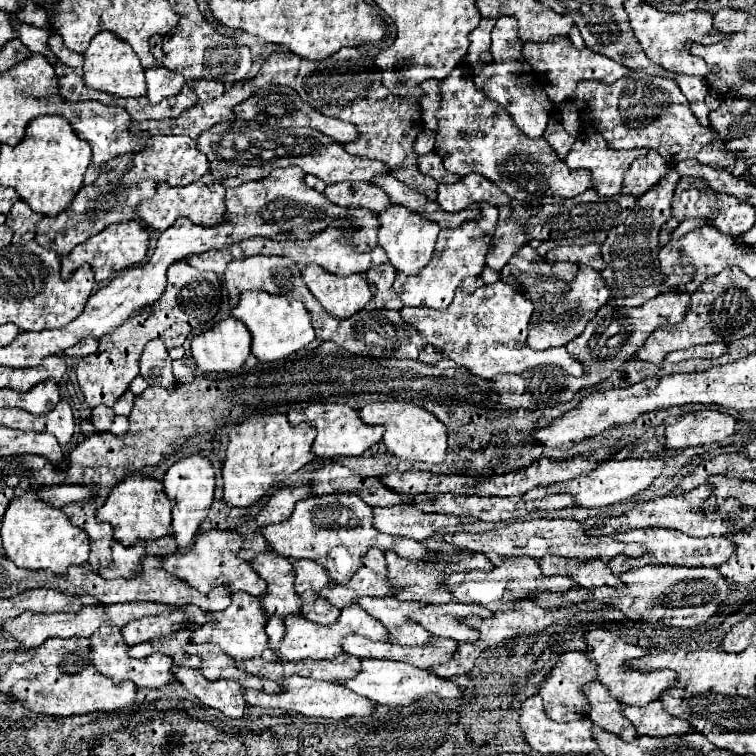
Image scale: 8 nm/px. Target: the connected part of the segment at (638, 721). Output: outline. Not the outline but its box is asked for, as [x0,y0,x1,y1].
[623,700,695,738]

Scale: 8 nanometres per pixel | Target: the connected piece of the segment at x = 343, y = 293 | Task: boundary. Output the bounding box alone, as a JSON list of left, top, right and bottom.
[301,264,371,318]

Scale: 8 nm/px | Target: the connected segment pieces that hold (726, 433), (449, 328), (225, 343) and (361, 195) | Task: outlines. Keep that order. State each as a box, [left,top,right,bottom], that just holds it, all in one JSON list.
[[665,410,737,448],[401,280,585,378],[191,316,251,372],[325,182,391,214]]

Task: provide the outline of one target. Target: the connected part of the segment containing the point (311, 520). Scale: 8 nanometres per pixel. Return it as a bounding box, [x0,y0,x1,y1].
[263,494,435,584]

